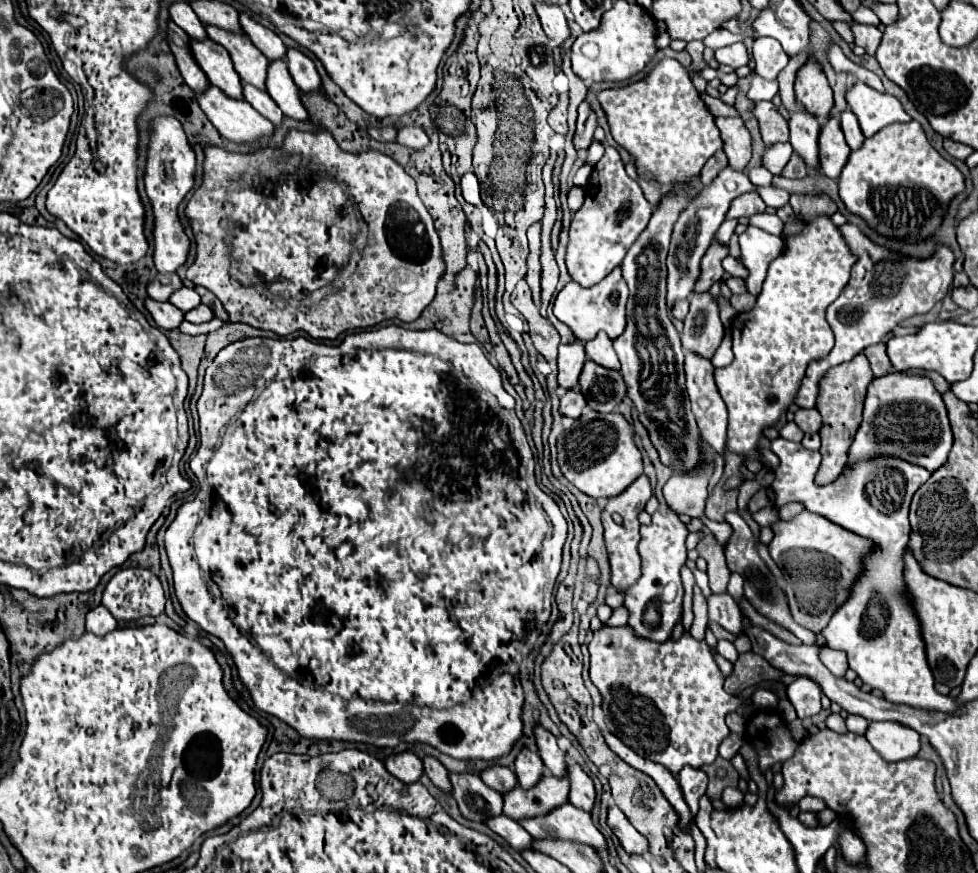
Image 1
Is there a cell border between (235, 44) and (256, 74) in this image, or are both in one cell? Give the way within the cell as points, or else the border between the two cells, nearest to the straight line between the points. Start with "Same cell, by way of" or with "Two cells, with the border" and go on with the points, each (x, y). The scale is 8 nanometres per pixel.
Same cell, by way of (245, 54)

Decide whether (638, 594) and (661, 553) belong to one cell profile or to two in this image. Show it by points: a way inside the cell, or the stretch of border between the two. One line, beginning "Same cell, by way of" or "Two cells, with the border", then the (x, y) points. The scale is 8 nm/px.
Same cell, by way of (652, 573)

